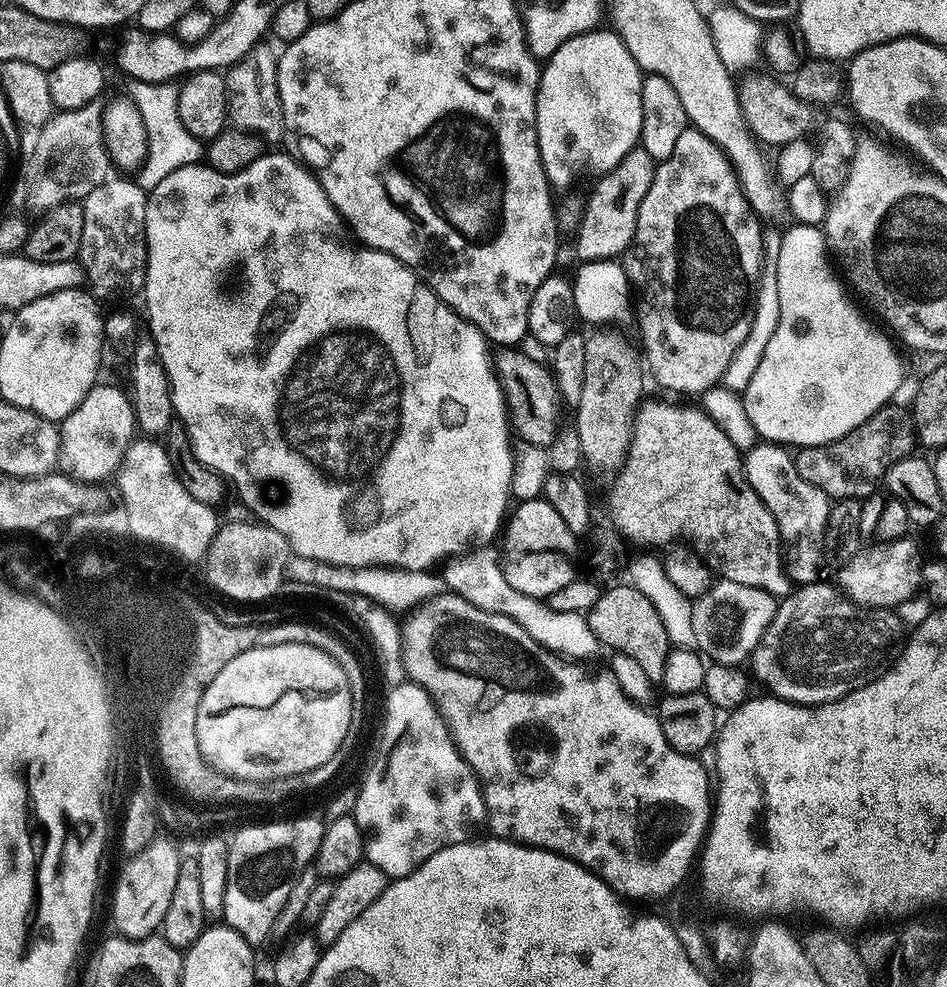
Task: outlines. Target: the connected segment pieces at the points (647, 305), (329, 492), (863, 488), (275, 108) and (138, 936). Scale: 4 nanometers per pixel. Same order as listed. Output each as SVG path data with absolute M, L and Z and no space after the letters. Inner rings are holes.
M691 126L685 128L674 145L674 154L670 154L670 158L661 160L656 165L654 182L650 182L650 190L646 190L646 198L642 198L642 206L638 206L638 222L632 244L622 257L624 273L628 276L631 291L634 293L634 316L636 312L636 320L640 323L641 341L639 340L639 343L642 345L642 360L651 379L653 376L662 387L669 388L672 392L703 394L723 381L724 372L730 366L735 351L742 346L742 342L746 341L746 336L750 333L752 316L755 314L756 291L759 286L760 269L763 266L763 233L759 223L761 221L748 205L748 199L744 197L744 191L740 188L736 170L728 161L728 156L723 149L697 128Z
M269 151L260 156L250 166L246 166L240 172L219 172L203 163L182 166L174 170L167 178L162 178L158 186L154 186L147 193L145 206L145 242L148 245L148 265L145 270L145 282L142 291L144 308L148 311L147 333L156 344L162 366L168 375L168 381L172 387L172 411L175 419L180 420L188 427L188 436L192 439L191 455L201 460L208 468L213 468L225 481L236 487L240 500L253 512L251 515L257 521L267 517L271 521L271 528L282 533L288 540L289 549L295 555L306 558L318 558L322 562L330 562L334 566L354 566L355 568L374 568L377 566L391 566L393 568L405 568L411 572L422 572L431 569L435 560L443 561L452 555L467 552L481 546L493 543L492 539L499 537L502 525L506 520L506 513L510 508L510 493L512 490L512 452L510 439L510 421L508 411L501 393L500 384L496 381L496 375L490 367L490 352L488 356L489 341L472 324L466 322L450 306L446 306L436 297L424 281L417 278L409 268L398 258L394 258L385 252L379 252L373 248L357 246L350 235L344 220L338 214L338 210L328 200L328 196L322 190L320 181L295 155L283 156L280 152ZM306 350L317 350L310 360L317 368L306 368Z
M885 406L877 410L870 419L862 422L850 434L838 438L829 444L801 448L795 453L796 469L806 482L818 486L833 501L863 501L877 491L884 476L902 458L913 455L917 447L916 429L912 423L912 414L907 407L892 408Z
M256 43L240 61L227 69L228 120L245 132L255 132L265 141L283 141L286 133L282 102L278 94L278 62L281 49L275 43L266 43Z
M156 838L128 860L129 864L116 880L116 893L112 896L112 920L119 935L127 940L141 940L153 935L163 925L170 897L178 882L181 859L182 853L170 841Z

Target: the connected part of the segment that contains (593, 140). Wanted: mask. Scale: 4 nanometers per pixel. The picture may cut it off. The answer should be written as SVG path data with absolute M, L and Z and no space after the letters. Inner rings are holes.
M611 30L600 31L583 32L582 35L570 38L562 46L558 46L558 50L554 50L554 54L548 57L540 73L540 85L536 95L536 133L538 134L540 157L544 163L544 172L548 175L549 185L552 186L572 184L579 176L599 178L605 172L614 170L614 166L618 166L618 162L622 162L622 158L626 158L626 154L630 154L630 150L640 143L640 131L642 130L642 98L640 95L642 94L644 76L640 71L638 62L634 62L630 50L626 50L620 37Z

